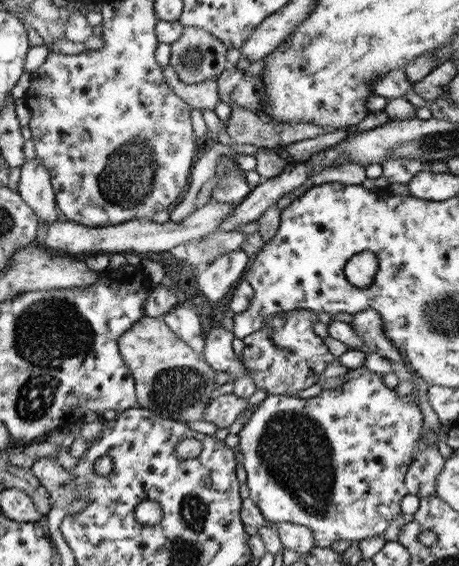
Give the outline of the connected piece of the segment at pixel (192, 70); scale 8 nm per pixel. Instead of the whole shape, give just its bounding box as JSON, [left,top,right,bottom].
[168,27,228,83]

